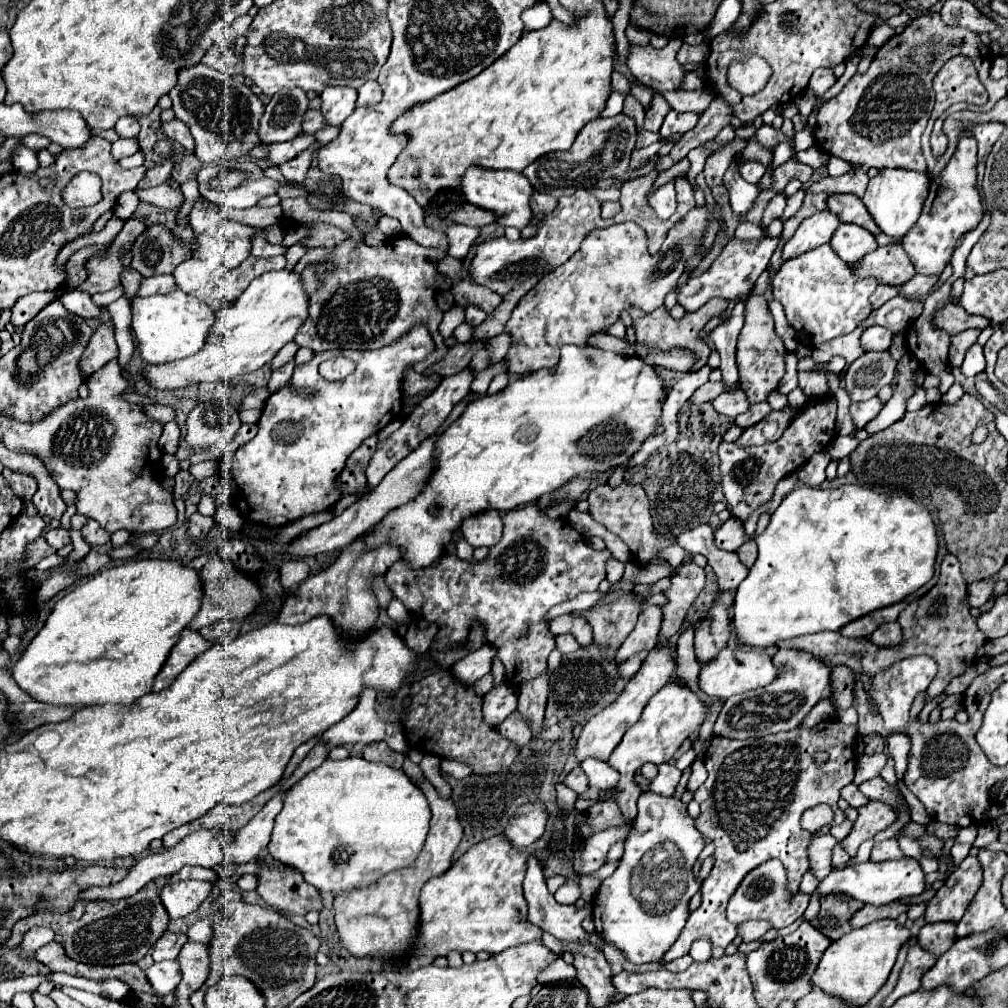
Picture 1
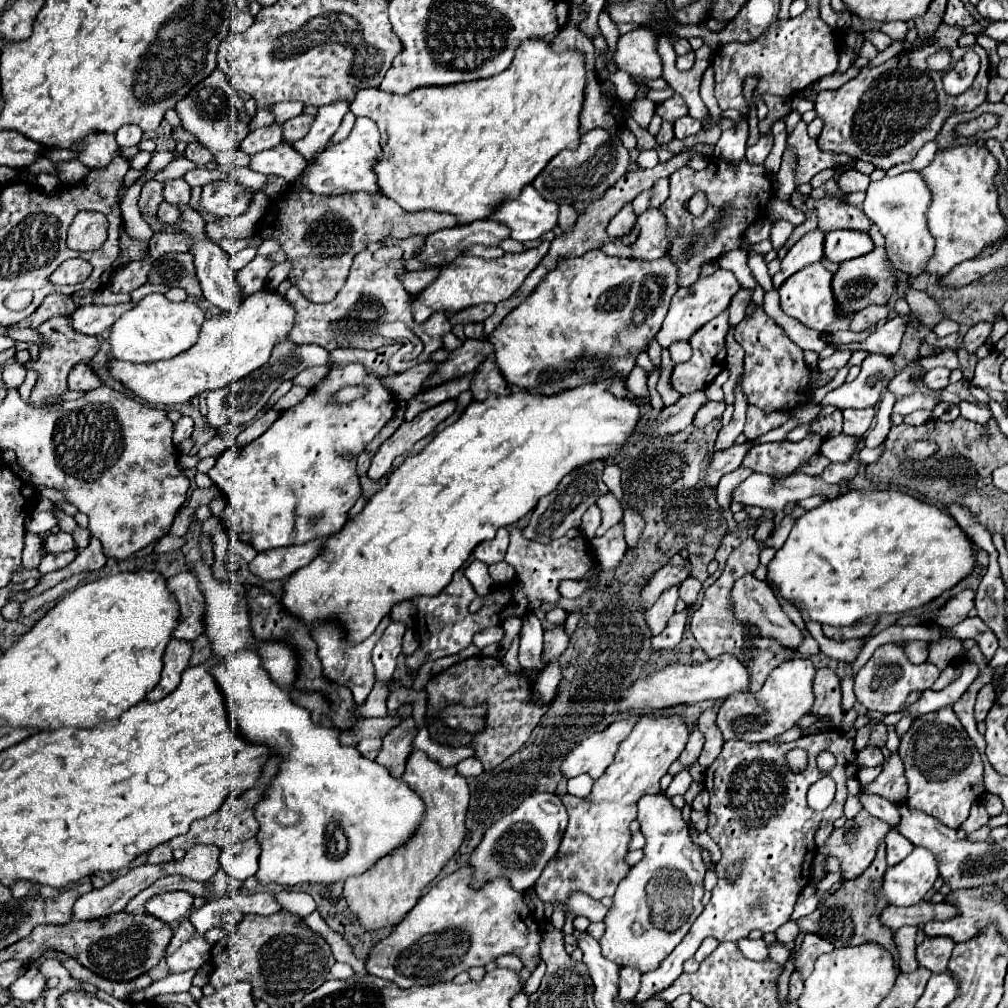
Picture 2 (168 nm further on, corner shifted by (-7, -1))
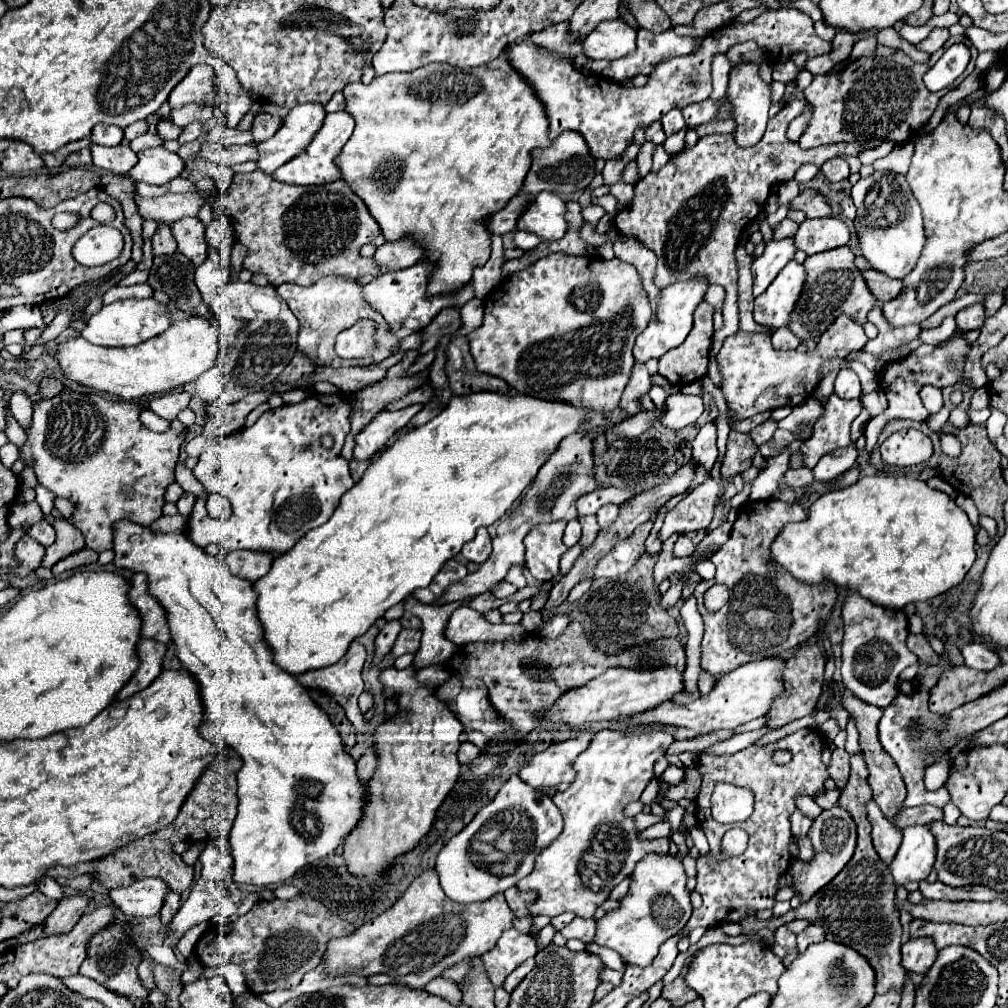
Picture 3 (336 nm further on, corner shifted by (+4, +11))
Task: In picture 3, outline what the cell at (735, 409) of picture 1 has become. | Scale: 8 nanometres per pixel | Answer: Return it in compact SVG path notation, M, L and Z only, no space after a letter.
M675 393L667 397L665 401L667 411L661 417L661 423L671 429L683 429L687 425L693 425L699 415L703 413L703 397L701 395L685 395L685 393Z

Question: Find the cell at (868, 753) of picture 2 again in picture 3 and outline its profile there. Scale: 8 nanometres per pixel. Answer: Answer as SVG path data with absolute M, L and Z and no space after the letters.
M855 753L851 757L851 777L847 787L841 791L839 805L851 811L857 823L857 849L851 861L843 867L843 871L827 883L823 889L819 889L807 903L801 903L797 909L789 909L783 917L777 917L777 925L793 921L793 919L805 919L811 925L819 925L825 929L825 937L835 943L843 943L859 951L877 975L877 993L885 993L885 989L899 989L905 981L905 969L901 965L901 923L899 923L899 911L895 909L895 883L891 881L891 875L887 873L887 865L881 861L877 851L871 843L871 823L867 821L867 803L871 801L873 793L867 785L867 767L863 761L863 753Z

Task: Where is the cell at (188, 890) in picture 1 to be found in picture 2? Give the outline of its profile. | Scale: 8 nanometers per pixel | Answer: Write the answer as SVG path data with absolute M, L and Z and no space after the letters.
M172 891L172 893L162 893L158 897L152 897L146 903L146 913L152 917L158 917L164 923L174 923L184 919L184 915L192 909L194 897L186 891Z

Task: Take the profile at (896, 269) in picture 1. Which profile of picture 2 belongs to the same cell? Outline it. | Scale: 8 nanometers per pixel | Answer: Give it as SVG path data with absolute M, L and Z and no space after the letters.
M878 247L862 257L844 261L834 273L832 289L834 289L834 299L838 301L838 313L856 313L866 305L886 305L886 301L896 289L896 279L884 247Z

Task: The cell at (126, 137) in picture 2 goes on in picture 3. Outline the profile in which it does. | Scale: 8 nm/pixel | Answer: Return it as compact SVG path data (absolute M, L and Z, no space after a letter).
M99 123L95 125L95 129L91 131L91 141L99 143L99 145L107 145L107 147L115 147L123 141L125 133L121 127L117 125L107 125L107 123Z

